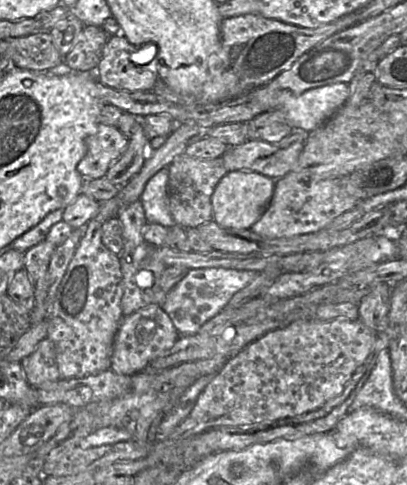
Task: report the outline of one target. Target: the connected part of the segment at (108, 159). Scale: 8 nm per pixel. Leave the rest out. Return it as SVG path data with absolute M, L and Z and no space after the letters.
M99 124L97 132L85 140L87 151L78 163L77 170L85 180L104 178L111 167L127 150L129 139L118 128Z

